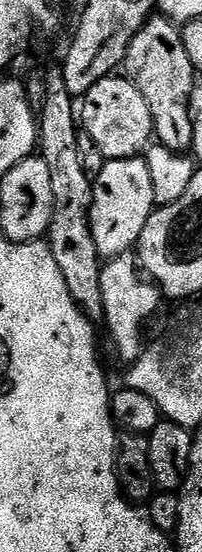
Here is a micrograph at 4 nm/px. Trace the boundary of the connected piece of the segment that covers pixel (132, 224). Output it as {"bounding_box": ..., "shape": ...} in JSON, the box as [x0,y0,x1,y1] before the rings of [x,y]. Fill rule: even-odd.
{"bounding_box":[91,157,154,259],"shape":[[[142,157],[104,161],[91,187],[91,231],[100,259],[120,258],[128,253],[138,243],[154,209],[153,179],[149,177],[149,168]]]}

